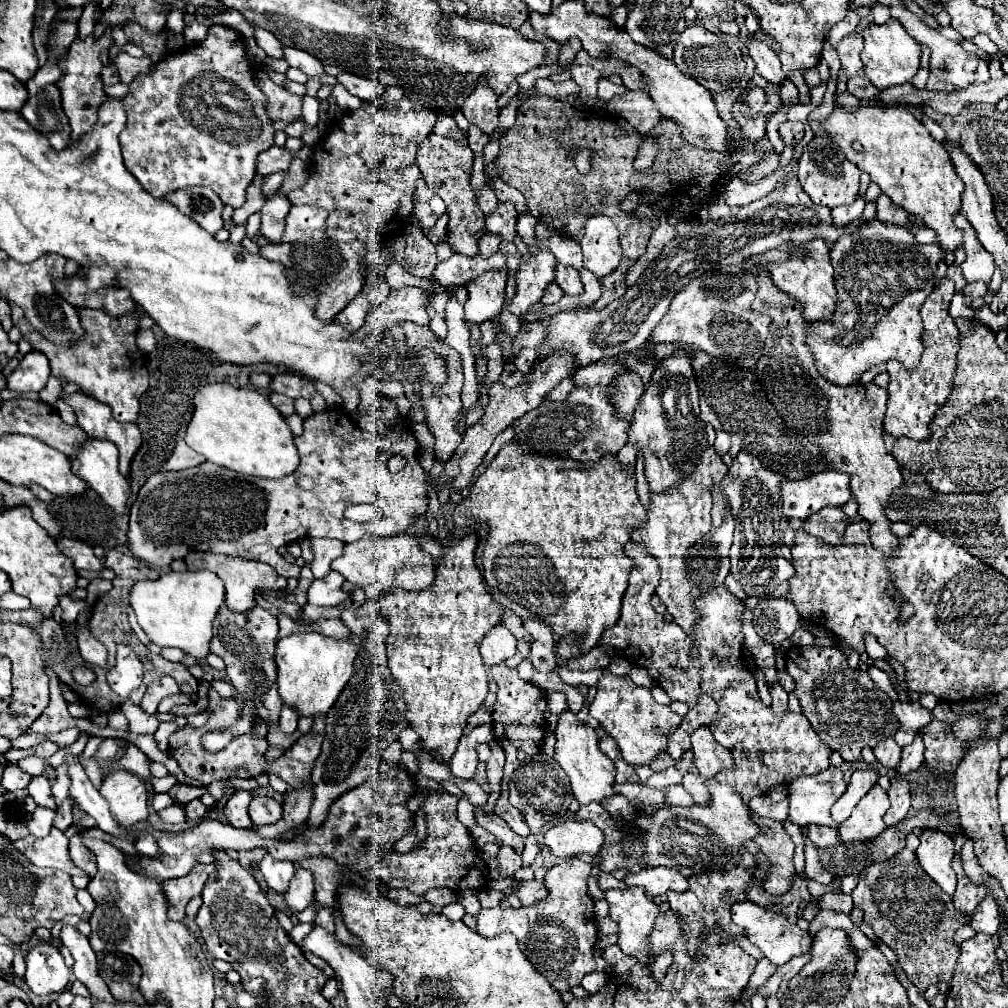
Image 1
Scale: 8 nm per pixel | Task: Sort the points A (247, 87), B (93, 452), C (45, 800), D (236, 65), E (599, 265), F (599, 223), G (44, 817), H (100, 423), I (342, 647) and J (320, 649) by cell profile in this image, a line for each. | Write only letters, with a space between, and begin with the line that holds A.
A D
B
C
E F
G
H
I J

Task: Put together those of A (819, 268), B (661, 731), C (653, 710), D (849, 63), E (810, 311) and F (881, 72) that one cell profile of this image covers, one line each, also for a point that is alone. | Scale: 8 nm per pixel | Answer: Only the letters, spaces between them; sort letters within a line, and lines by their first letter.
A E
B C
D
F

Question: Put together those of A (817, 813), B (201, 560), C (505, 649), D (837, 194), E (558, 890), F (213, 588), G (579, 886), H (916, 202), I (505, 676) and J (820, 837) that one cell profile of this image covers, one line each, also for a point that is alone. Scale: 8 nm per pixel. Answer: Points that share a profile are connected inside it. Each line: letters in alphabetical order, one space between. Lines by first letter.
A
B
C
D
E G
F
H
I
J

